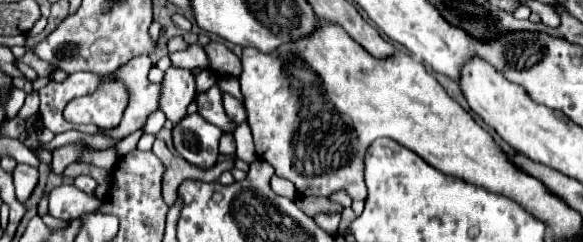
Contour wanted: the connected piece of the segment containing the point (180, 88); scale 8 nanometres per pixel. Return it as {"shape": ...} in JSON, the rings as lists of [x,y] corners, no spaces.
{"shape":[[[169,66],[161,82],[161,110],[175,122],[179,122],[193,100],[195,74],[187,68]]]}

